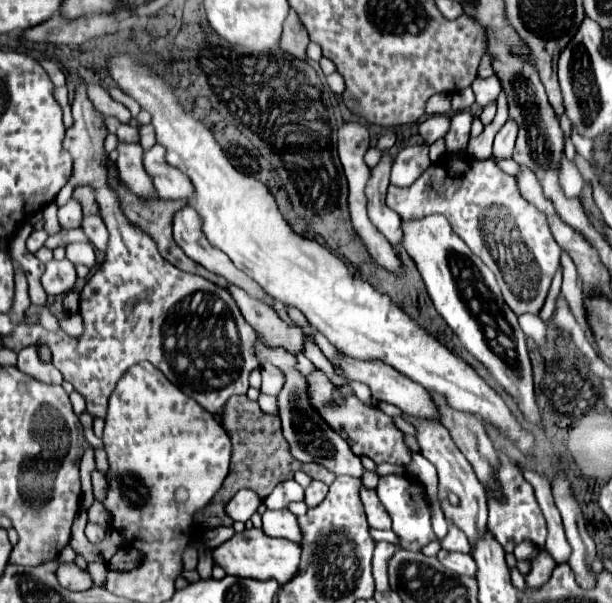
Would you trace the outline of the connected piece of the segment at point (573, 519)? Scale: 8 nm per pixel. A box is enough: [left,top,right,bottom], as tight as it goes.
[553,475,595,587]

